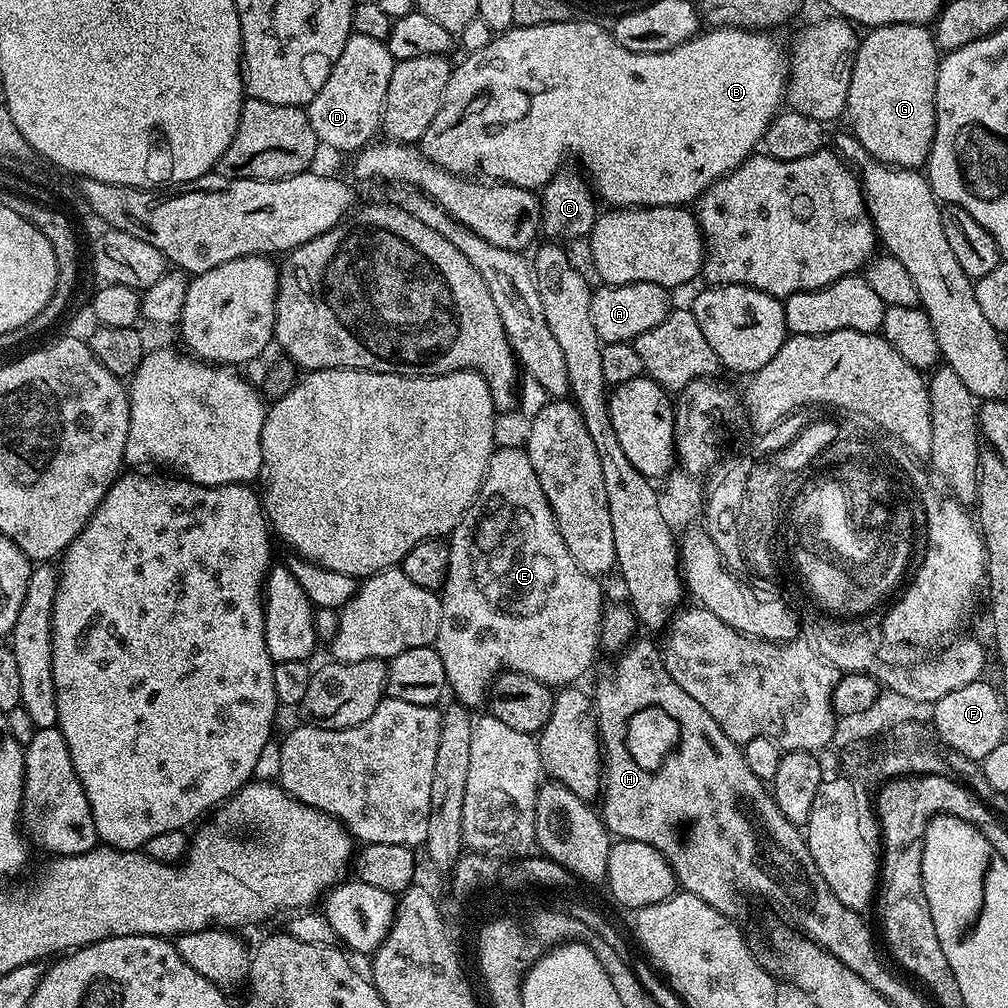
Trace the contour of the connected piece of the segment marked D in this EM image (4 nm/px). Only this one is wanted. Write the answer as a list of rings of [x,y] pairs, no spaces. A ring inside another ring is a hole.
[[[351,35],[346,46],[342,46],[342,54],[338,54],[338,62],[330,70],[330,78],[318,90],[316,97],[308,103],[306,111],[310,118],[310,126],[314,126],[314,134],[321,145],[333,148],[336,152],[355,154],[361,148],[373,143],[375,132],[379,133],[384,119],[384,99],[390,86],[393,58],[387,43],[365,36]]]

